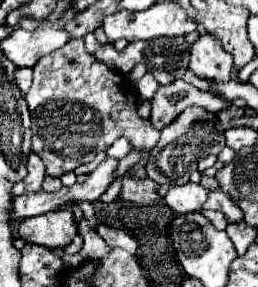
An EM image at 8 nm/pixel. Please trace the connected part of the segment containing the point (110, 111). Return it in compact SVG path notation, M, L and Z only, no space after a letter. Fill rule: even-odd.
M71 39L71 43L59 51L37 61L33 67L33 85L25 99L33 121L33 153L43 159L47 175L61 177L81 163L89 163L99 151L109 149L115 139L129 137L133 149L141 149L145 155L124 174L119 197L133 205L153 205L159 201L155 193L159 185L145 173L147 153L159 141L159 131L151 121L137 115L137 97L125 75L91 59L83 47L83 39Z

